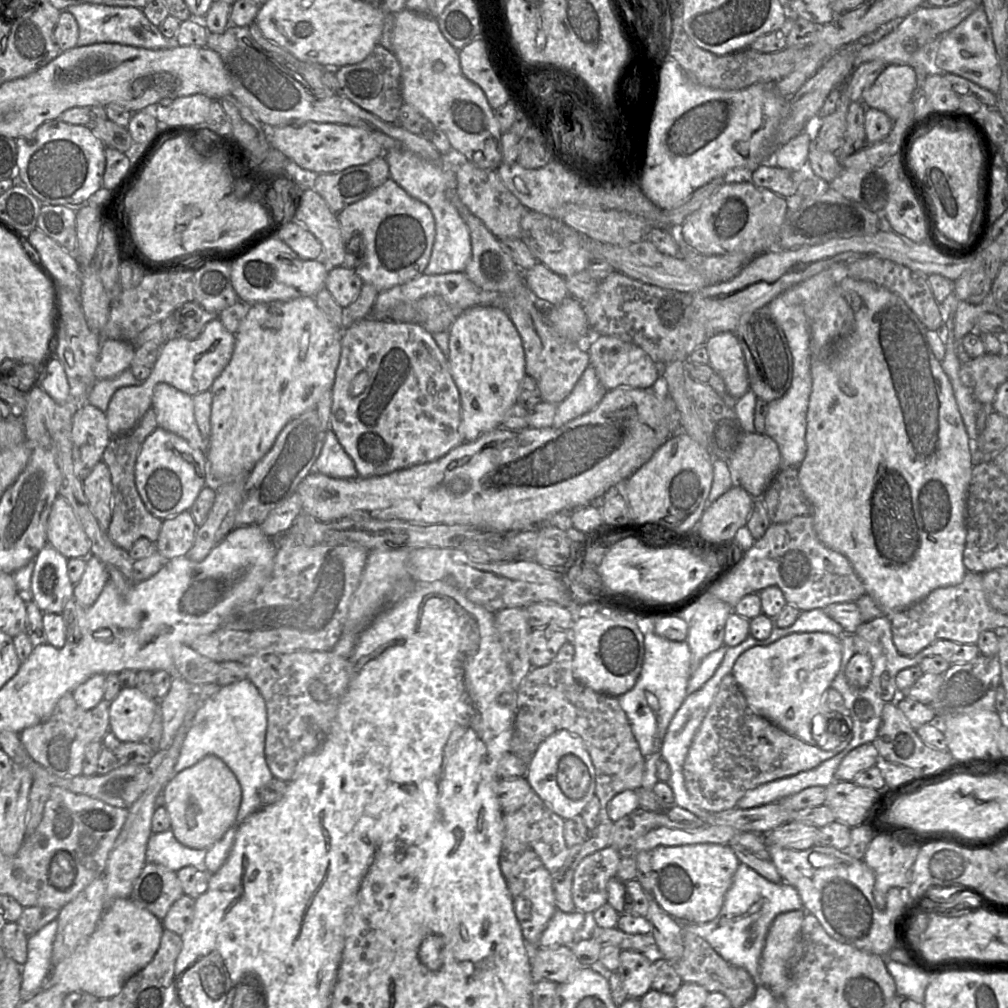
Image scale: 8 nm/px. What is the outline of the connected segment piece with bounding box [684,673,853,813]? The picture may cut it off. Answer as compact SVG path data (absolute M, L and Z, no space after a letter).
M733 674L725 675L704 720L695 733L684 763L685 785L691 801L698 807L711 813L729 810L737 807L737 802L747 791L764 783L811 770L840 753L849 745L853 738L853 721L851 714L845 706L842 695L833 688L829 688L826 691L826 705L832 712L832 716L838 724L842 737L847 735L842 743L829 751L822 750L801 741L799 738L782 730L765 717L756 714L747 704Z

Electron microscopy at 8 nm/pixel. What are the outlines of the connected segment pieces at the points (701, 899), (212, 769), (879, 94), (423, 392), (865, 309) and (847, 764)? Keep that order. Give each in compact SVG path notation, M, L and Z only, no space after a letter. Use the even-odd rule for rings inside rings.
M731 844L658 846L651 852L652 898L676 921L710 922L719 914L739 864Z
M209 754L195 765L174 774L163 789L161 801L170 816L170 830L182 845L193 849L209 849L220 840L235 824L239 810L242 792L239 781L257 782L266 777L261 776L260 770L245 769L245 772L236 772L236 776L229 767L217 756Z
M887 64L873 85L864 92L866 108L884 112L896 120L917 93L915 70L908 64Z
M367 317L356 323L346 325L342 333L341 355L336 369L332 396L333 401L330 414L330 429L335 433L338 441L353 460L359 477L368 478L383 476L414 465L433 462L463 443L463 438L459 432L461 424L460 394L452 378L448 359L435 342L433 335L418 324L394 322ZM363 370L368 373L369 381L364 391L360 395L354 397L349 392L350 384L353 378Z
M849 276L843 278L836 287L841 289L841 294L853 310L855 328L839 342L837 349L827 358L817 359L811 355L812 391L806 415L806 455L798 468L798 479L805 496L813 506L811 516L819 540L826 547L849 559L866 588L866 594L877 602L886 616L890 616L917 603L938 588L960 584L968 572L963 563L963 552L967 536L967 495L973 469L972 443L959 413L949 379L940 361L934 356L926 337L928 330L905 302L883 287Z
M873 742L856 747L841 761L835 773L835 779L853 781L860 772L875 766L878 756L879 753Z

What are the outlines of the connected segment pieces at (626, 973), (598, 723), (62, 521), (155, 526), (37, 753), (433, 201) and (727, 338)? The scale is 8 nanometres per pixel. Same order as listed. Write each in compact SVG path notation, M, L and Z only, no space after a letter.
M622 950L616 972L628 997L640 999L651 989L653 962L646 954Z
M567 641L548 665L533 667L521 681L515 691L514 733L511 740L511 751L523 760L530 760L546 738L564 729L582 738L595 768L595 796L600 801L597 824L588 831L582 843L568 849L564 864L552 875L556 910L565 913L575 910L572 884L577 866L586 856L610 845L614 825L609 816L611 800L622 791L640 788L645 769L644 757L618 699L579 682L572 671L573 657L574 646Z
M58 495L50 509L47 543L67 559L91 555L91 543L82 524L65 498Z
M151 407L133 430L121 436L113 436L102 456L102 462L110 471L112 483L112 518L107 534L118 547L127 552L141 537L147 538L155 544L162 526L162 520L153 516L145 507L135 485L137 456L145 439L157 426L156 414Z
M72 693L63 695L52 714L43 722L25 728L20 740L33 760L60 777L75 777L82 773L86 747L94 741L102 741L109 727L109 701L101 700L90 710L82 709Z
M409 150L384 153L382 156L385 157L388 164L390 178L408 195L426 204L434 217L436 234L430 260L424 274L464 272L471 259L470 232L457 209L446 196L448 189L456 189L454 167L444 156L442 165L438 165L424 160Z
M732 332L711 336L705 348L709 357L708 364L722 378L727 392L733 398L738 400L750 391L743 353Z

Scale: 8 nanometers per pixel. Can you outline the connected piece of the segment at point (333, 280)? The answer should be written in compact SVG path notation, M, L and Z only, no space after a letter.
M343 266L331 268L325 280L325 288L342 308L358 297L362 285L363 281L355 270Z

